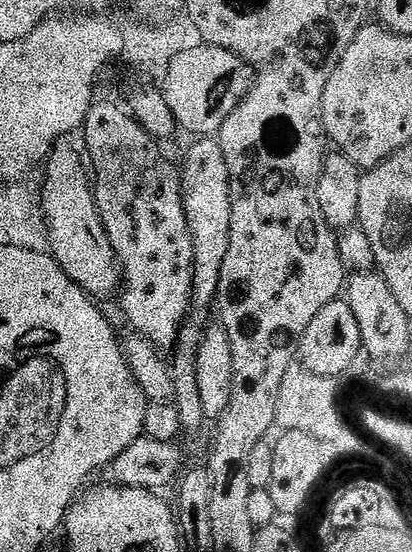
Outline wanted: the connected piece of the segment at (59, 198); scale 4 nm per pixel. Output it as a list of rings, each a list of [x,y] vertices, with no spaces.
[[[63,137],[45,160],[46,180],[40,185],[46,229],[49,235],[48,251],[60,265],[60,269],[81,291],[95,300],[119,290],[122,269],[112,249],[112,241],[106,236],[104,221],[94,203],[94,189],[88,174],[88,163],[79,150],[77,138]]]

